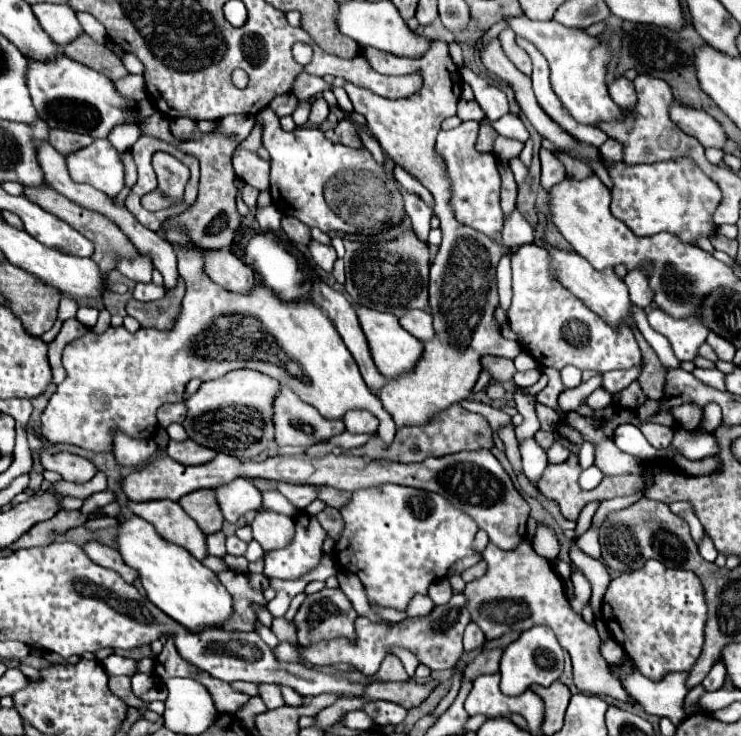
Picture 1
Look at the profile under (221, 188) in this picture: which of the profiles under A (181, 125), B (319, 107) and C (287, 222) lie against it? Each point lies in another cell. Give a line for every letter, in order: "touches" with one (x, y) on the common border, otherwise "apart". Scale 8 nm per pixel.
A: touches (179, 138)
B: apart
C: apart

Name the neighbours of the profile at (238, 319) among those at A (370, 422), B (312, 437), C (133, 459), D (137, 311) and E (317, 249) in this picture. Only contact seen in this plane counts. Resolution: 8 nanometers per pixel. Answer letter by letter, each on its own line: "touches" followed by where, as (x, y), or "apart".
A: touches (369, 412)
B: touches (309, 404)
C: touches (127, 436)
D: touches (177, 315)
E: apart

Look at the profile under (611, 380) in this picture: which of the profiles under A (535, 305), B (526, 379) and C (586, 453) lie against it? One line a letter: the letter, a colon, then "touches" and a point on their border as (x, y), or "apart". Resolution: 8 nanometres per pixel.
A: touches (622, 369)
B: apart
C: apart

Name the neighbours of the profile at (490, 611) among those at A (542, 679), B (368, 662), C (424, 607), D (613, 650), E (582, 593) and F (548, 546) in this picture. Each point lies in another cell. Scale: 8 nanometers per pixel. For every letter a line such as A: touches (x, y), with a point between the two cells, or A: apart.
A: touches (551, 632)
B: touches (467, 607)
C: apart
D: touches (602, 656)
E: touches (572, 608)
F: touches (539, 554)

